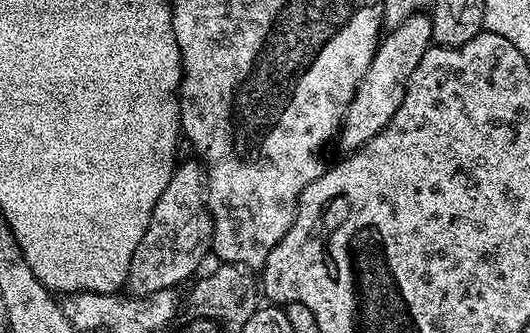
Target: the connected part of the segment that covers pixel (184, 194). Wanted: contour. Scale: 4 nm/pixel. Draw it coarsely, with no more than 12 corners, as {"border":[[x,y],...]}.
{"border":[[180,161],[126,289],[179,288],[212,253],[205,171]]}

